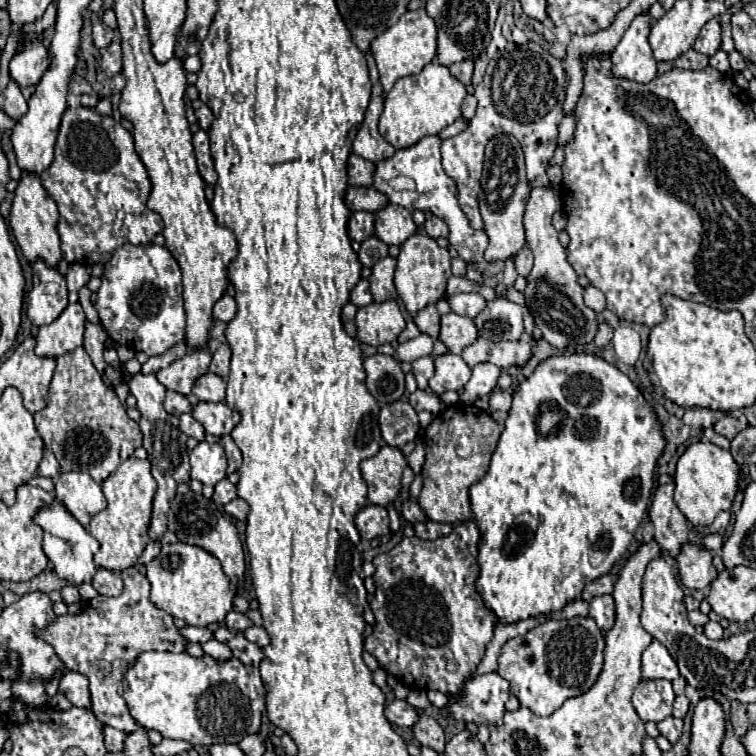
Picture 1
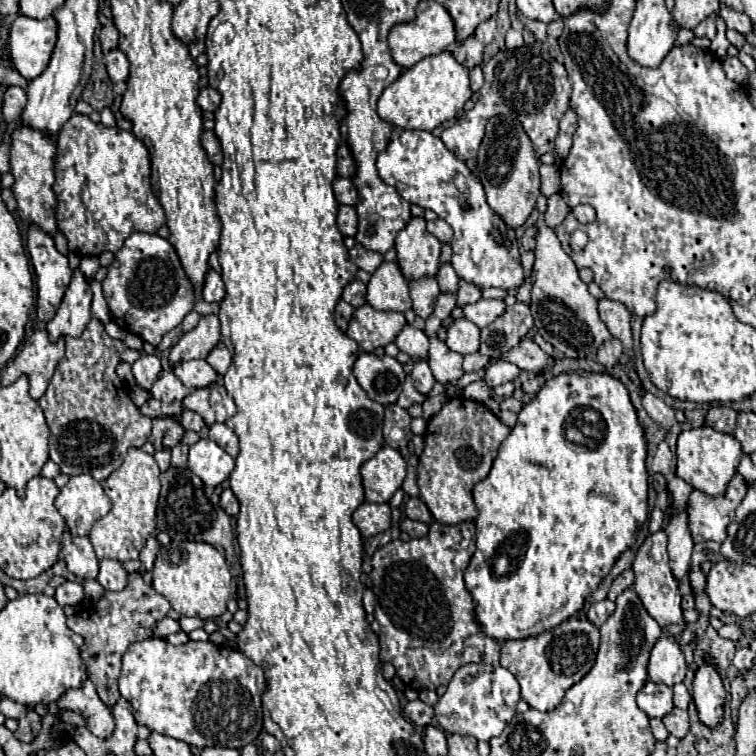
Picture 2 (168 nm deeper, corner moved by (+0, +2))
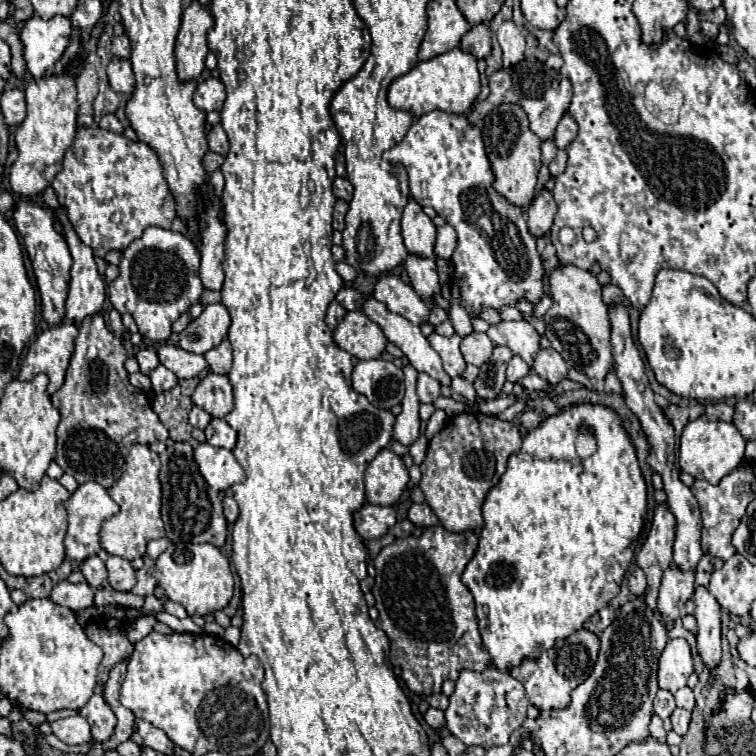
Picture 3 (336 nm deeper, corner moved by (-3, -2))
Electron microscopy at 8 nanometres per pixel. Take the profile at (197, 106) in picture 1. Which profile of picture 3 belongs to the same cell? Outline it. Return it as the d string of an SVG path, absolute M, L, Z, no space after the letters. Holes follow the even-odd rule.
M218 78L200 80L200 82L196 84L194 104L196 104L202 112L222 110L224 100L226 100L226 90L224 90L224 84L222 84Z

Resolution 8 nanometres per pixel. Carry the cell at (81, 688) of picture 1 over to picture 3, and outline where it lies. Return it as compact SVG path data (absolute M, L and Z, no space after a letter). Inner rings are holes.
M96 692L86 706L80 708L80 716L84 716L92 728L92 738L96 742L106 742L110 740L114 728L116 728L116 716L114 712L108 708L108 704L104 702L102 694Z

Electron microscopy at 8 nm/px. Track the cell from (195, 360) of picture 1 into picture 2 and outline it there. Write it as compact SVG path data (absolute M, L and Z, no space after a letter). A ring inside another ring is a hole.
M203 316L197 324L197 328L193 328L189 334L185 334L173 348L169 354L169 366L173 368L173 364L179 364L181 360L205 360L209 356L209 352L217 346L217 342L221 340L221 332L219 332L219 318L217 316Z

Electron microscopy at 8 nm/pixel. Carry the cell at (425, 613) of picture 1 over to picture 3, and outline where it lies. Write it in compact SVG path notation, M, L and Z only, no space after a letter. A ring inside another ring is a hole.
M442 526L426 528L420 536L396 538L390 546L384 546L374 560L376 584L372 594L376 598L378 626L390 638L390 662L402 668L402 680L416 694L436 694L442 690L444 680L458 680L462 670L482 672L490 666L490 656L482 646L478 632L478 620L474 614L474 598L470 590L460 582L466 564L472 560L478 548L478 536L474 532L452 534Z

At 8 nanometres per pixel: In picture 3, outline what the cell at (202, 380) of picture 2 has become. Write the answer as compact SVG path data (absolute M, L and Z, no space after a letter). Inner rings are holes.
M156 344L160 364L172 370L178 378L194 378L208 370L208 364L202 354L192 354L174 344Z

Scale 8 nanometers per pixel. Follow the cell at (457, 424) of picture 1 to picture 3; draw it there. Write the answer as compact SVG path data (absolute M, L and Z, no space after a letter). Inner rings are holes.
M468 412L450 418L444 430L430 440L426 460L420 464L422 480L418 486L448 532L458 534L466 530L480 530L484 526L484 498L488 490L498 484L506 472L508 458L516 454L520 446L522 436L516 424L504 422L496 416Z

